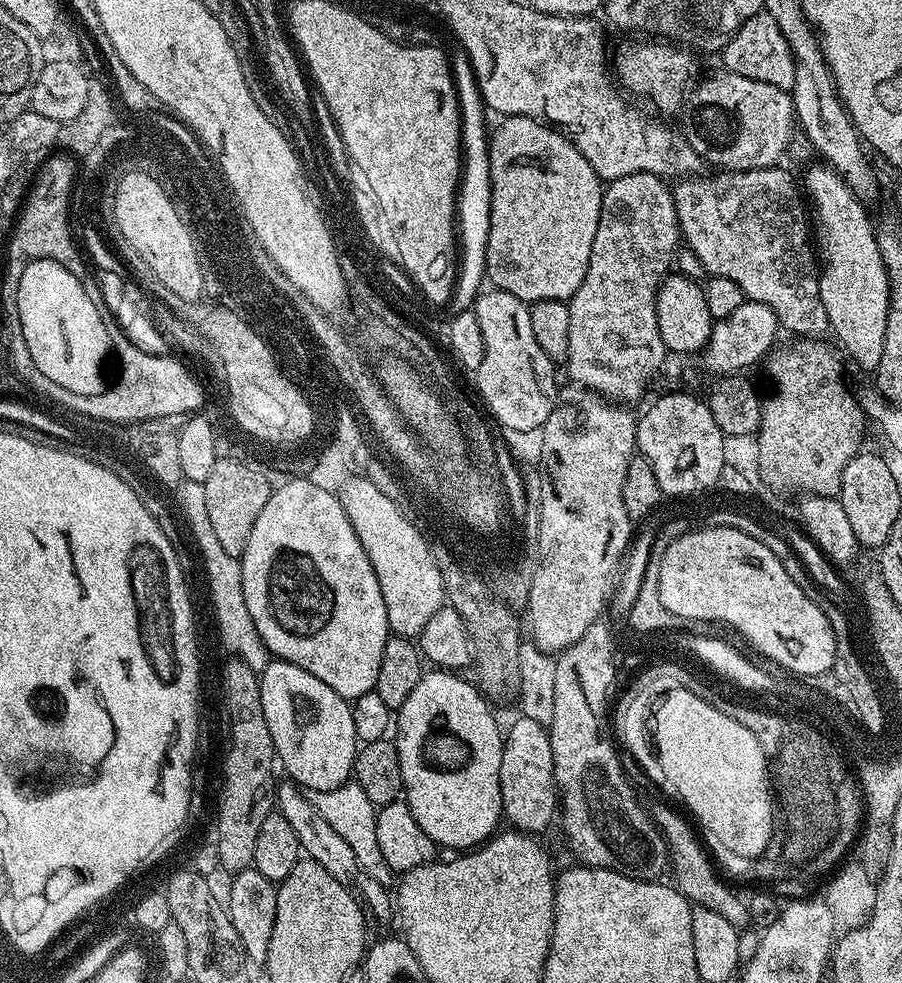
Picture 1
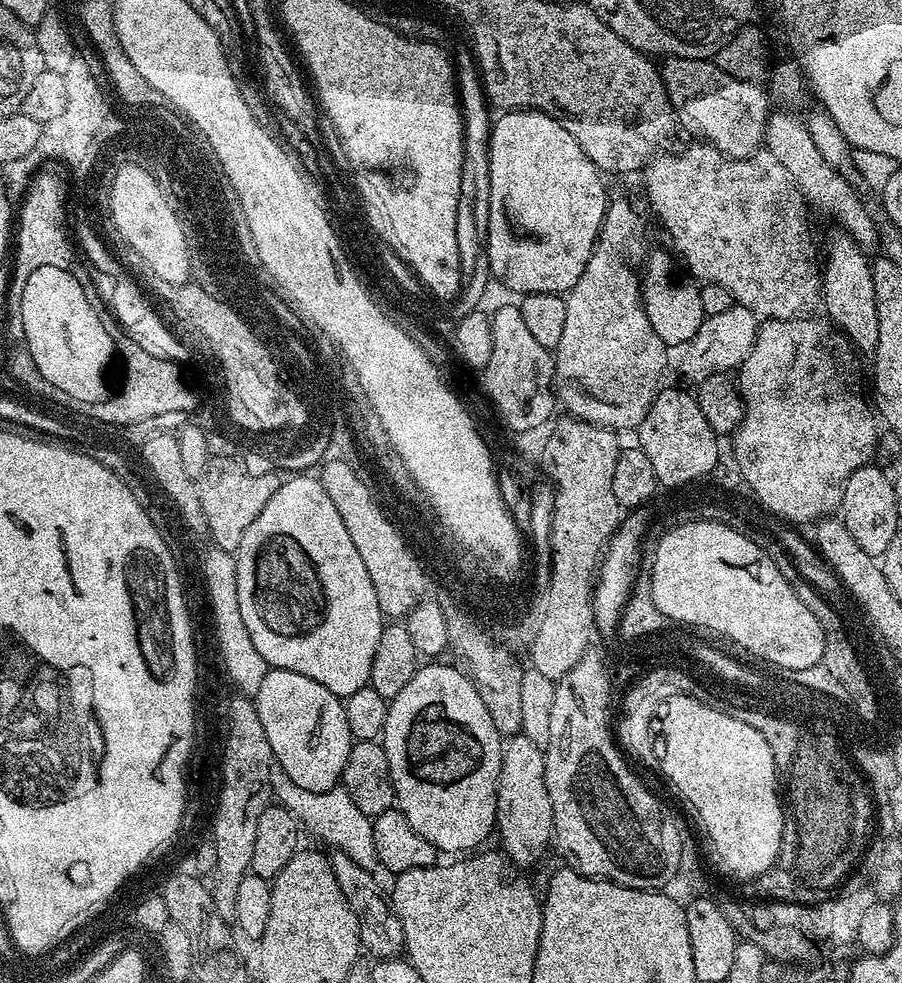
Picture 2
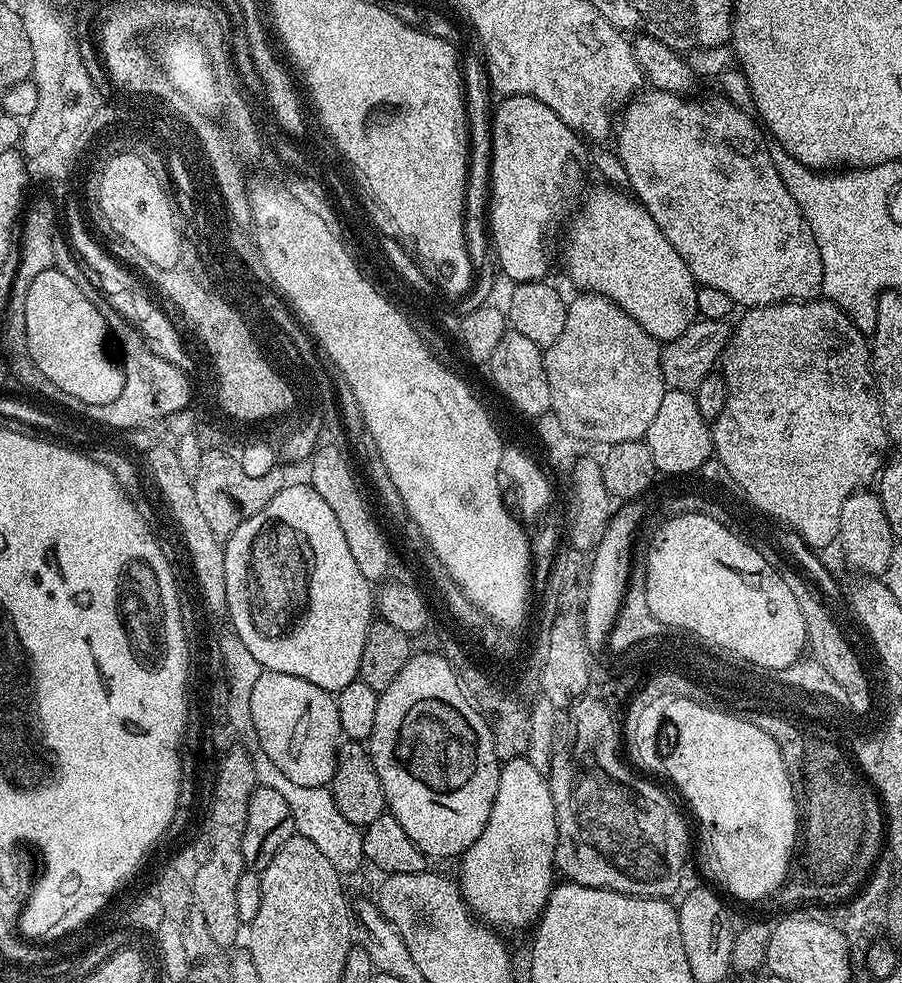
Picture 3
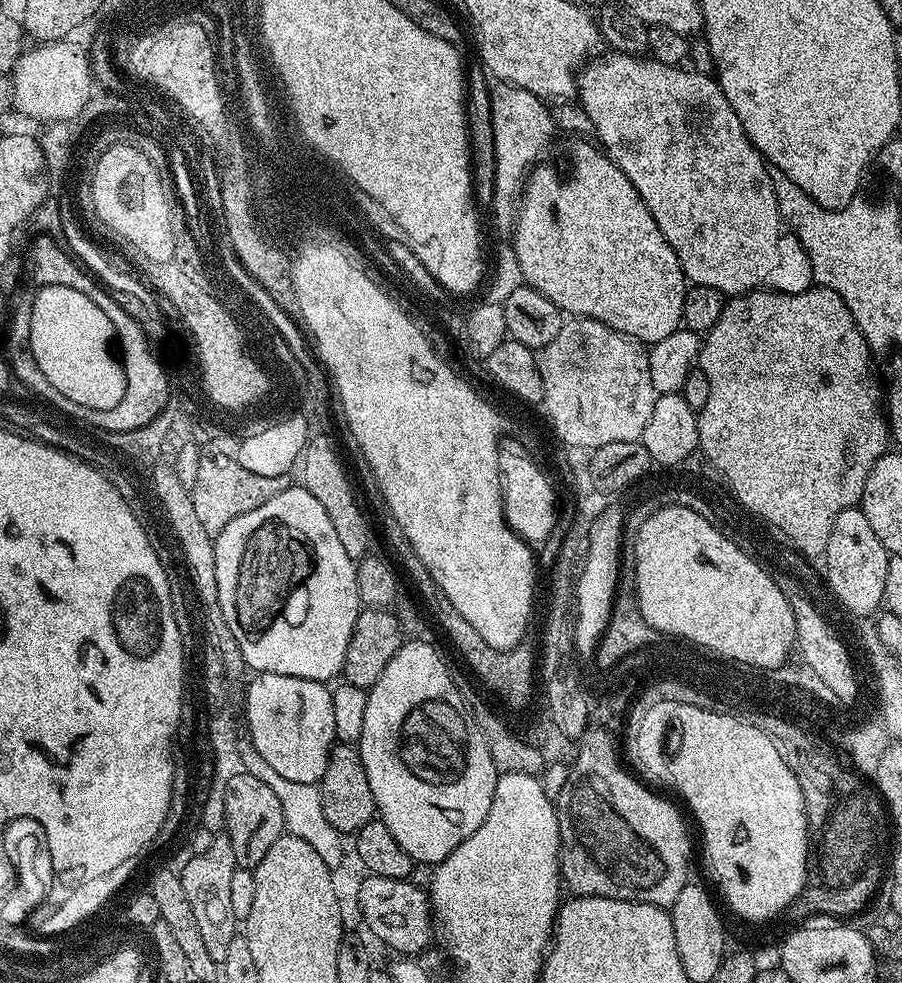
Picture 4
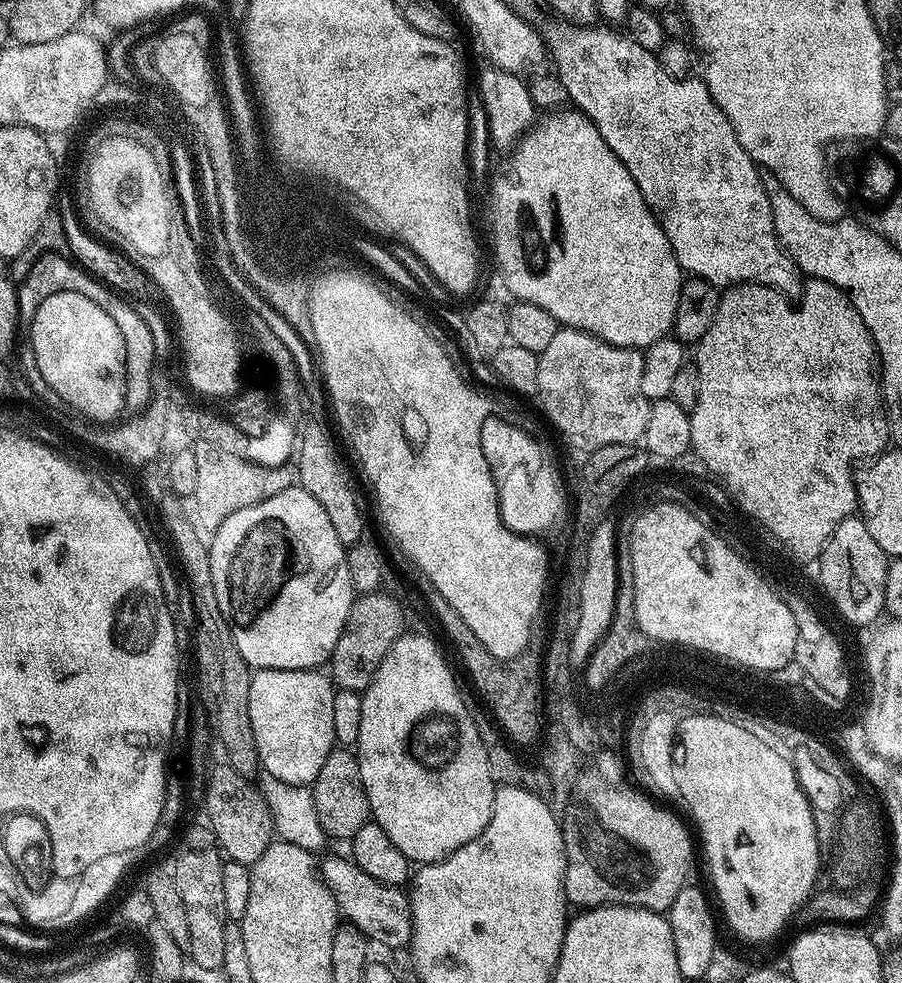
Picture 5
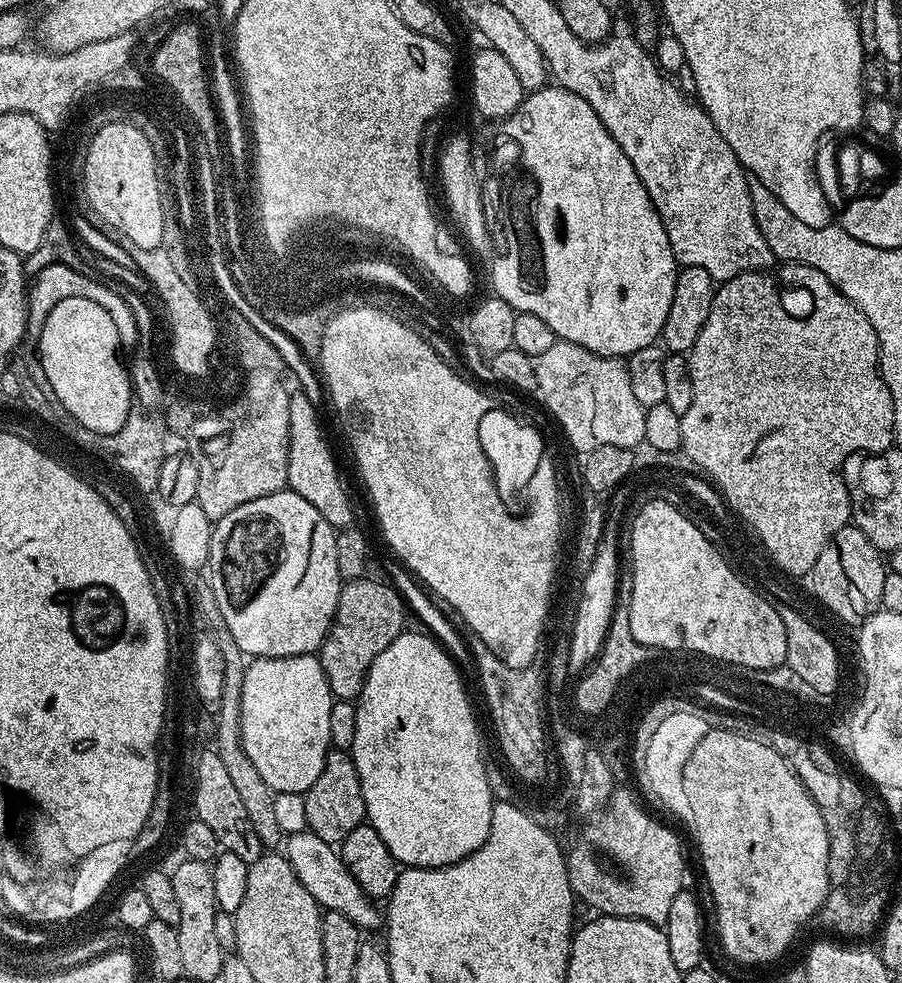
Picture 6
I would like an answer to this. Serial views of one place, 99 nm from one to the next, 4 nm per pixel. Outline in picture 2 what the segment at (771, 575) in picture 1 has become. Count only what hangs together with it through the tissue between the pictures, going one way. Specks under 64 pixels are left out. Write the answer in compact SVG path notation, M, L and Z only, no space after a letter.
M692 524L691 530L682 530L677 536L672 536L670 541L662 542L660 544L660 556L654 556L652 589L658 610L662 610L662 614L669 621L675 622L677 625L681 624L681 626L693 624L701 630L708 630L709 628L710 631L717 632L718 635L725 636L728 640L733 640L738 647L745 648L748 651L747 655L757 661L775 665L779 669L806 670L818 663L824 655L824 631L818 622L818 618L814 618L814 614L810 614L810 606L806 606L806 602L802 602L802 598L798 598L796 590L791 588L789 584L785 584L784 580L772 580L770 568L766 568L766 572L764 572L764 556L756 556L756 548L748 548L748 540L742 540L742 542L732 540L732 532L718 530L716 525Z

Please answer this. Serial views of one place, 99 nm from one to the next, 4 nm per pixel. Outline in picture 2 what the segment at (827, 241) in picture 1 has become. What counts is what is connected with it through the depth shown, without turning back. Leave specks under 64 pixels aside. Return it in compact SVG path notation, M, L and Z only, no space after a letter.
M836 236L828 244L828 257L823 257L822 260L822 308L825 308L827 319L831 320L841 332L847 336L852 347L860 354L871 354L876 351L878 346L878 310L876 309L876 298L874 294L874 278L872 277L872 266L869 257L864 257L864 252L851 240L848 236Z

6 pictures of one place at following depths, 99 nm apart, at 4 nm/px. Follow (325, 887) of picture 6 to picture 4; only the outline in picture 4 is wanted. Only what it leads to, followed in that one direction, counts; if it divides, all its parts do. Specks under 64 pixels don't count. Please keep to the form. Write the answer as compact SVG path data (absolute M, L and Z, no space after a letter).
M385 876L367 877L368 881L361 883L360 906L363 923L388 948L393 948L396 954L408 958L419 957L419 952L434 940L434 917L430 896L411 879L395 880Z

